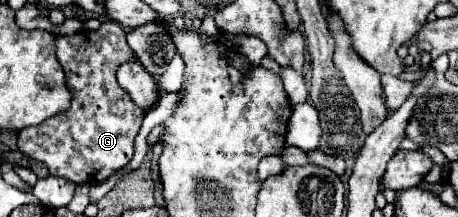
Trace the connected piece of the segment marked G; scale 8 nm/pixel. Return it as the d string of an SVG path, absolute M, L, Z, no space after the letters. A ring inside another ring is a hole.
M105 20L99 30L57 36L57 60L73 90L71 108L39 126L21 130L17 146L27 156L47 164L53 176L63 176L75 184L99 184L129 164L135 152L133 142L143 122L141 110L135 108L115 78L121 64L133 62L133 50L129 50L125 30L117 22Z

